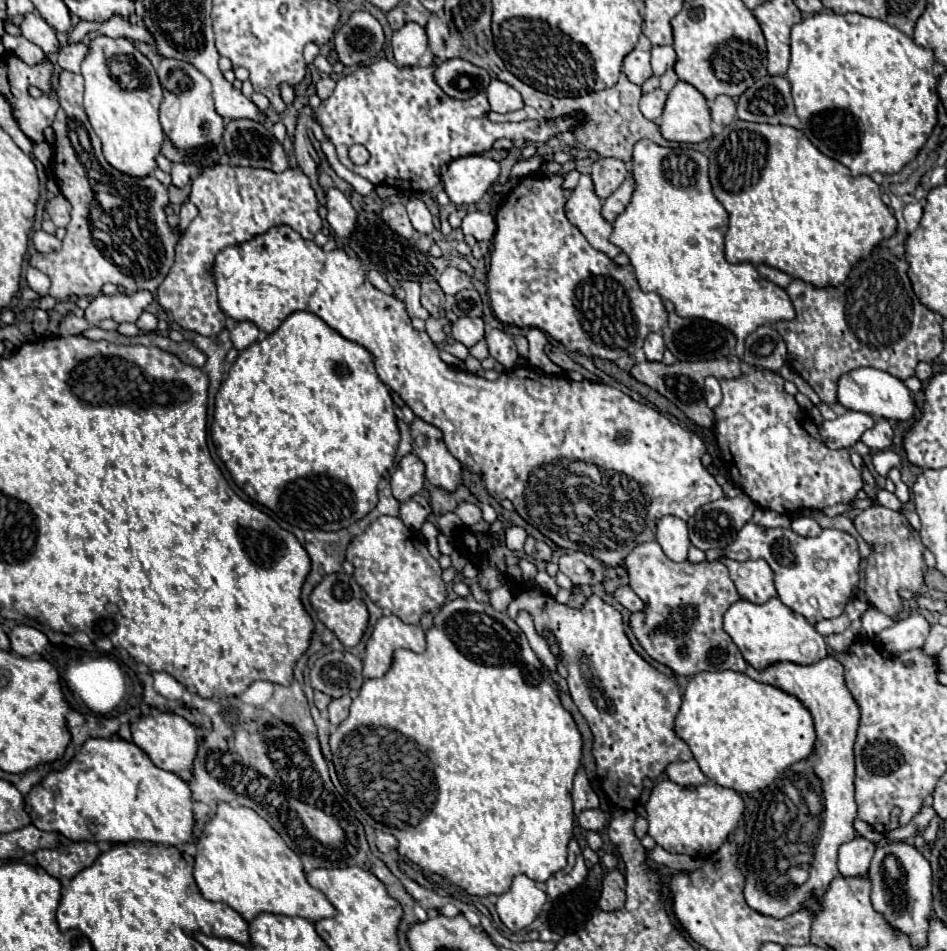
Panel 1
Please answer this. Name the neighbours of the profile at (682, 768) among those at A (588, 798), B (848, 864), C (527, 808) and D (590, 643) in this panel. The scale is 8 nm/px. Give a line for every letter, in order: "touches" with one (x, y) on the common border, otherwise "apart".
A: apart
B: apart
C: apart
D: touches (675, 762)

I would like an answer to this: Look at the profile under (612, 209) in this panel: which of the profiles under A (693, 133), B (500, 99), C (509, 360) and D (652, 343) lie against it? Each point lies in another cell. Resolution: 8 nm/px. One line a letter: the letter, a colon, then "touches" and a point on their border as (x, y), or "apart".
A: apart
B: apart
C: apart
D: apart

